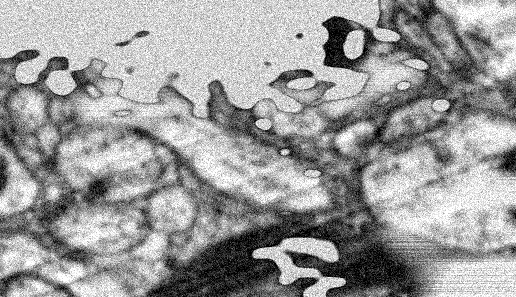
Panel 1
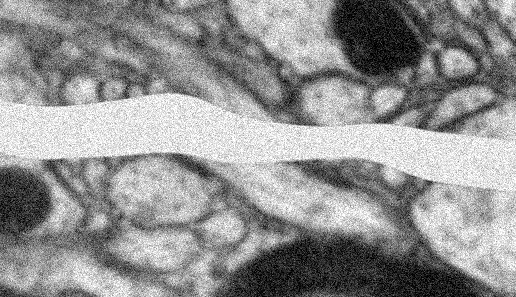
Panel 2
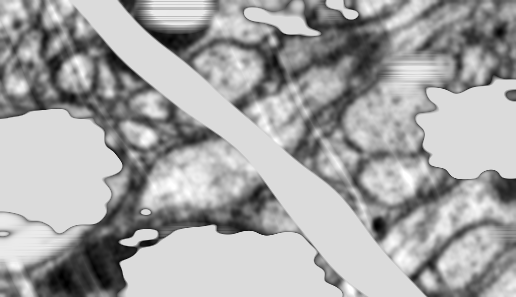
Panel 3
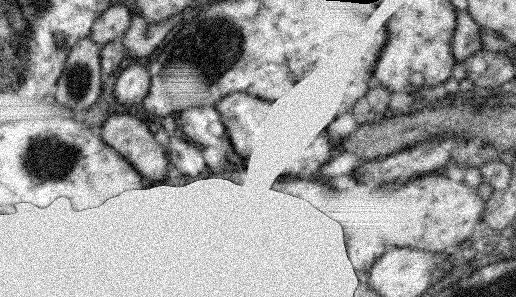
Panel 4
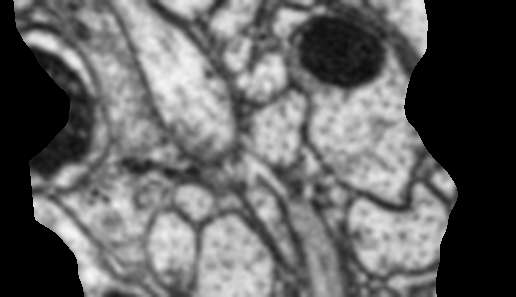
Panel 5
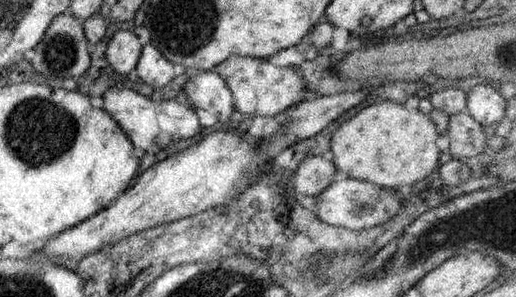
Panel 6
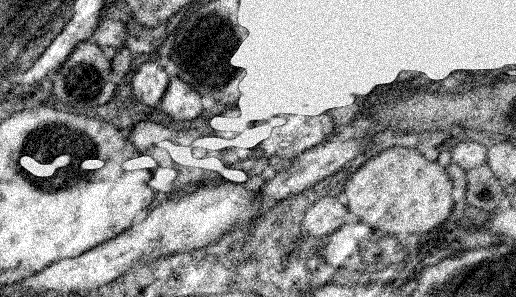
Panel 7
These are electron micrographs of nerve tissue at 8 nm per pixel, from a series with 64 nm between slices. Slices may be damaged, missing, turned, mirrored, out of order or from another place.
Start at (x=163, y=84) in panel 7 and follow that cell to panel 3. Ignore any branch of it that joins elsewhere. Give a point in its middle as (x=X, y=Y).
(x=75, y=76)

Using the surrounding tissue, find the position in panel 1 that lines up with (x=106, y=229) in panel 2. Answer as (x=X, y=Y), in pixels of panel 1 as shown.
(x=59, y=205)

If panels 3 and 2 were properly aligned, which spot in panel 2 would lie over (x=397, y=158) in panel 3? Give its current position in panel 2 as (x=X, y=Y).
(x=163, y=230)

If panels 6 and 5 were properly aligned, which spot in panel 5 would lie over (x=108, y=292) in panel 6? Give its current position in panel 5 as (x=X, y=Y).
(x=59, y=2)

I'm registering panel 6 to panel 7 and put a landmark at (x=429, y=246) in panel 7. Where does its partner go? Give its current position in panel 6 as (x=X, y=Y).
(x=416, y=197)

